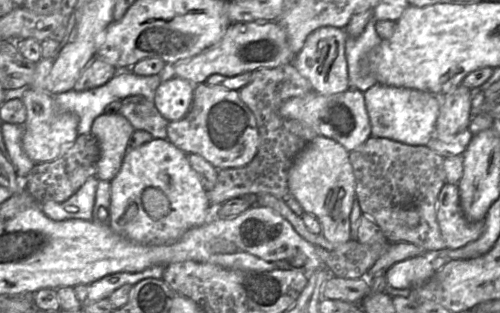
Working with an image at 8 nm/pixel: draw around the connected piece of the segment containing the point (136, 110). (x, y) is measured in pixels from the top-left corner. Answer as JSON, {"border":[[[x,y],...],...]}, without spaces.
{"border":[[[122,70],[118,71],[114,77],[100,87],[85,91],[72,89],[65,93],[53,95],[53,98],[59,109],[72,112],[78,116],[78,135],[89,134],[94,120],[103,114],[105,108],[116,100],[122,100],[122,105],[118,113],[128,119],[134,130],[144,130],[150,133],[152,138],[167,139],[169,121],[155,107],[154,96],[161,82],[172,77],[175,76],[168,73],[167,70],[166,77],[164,72],[150,76],[138,76],[131,70]]]}

